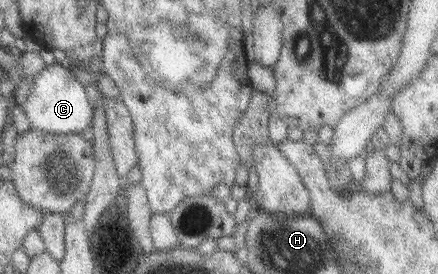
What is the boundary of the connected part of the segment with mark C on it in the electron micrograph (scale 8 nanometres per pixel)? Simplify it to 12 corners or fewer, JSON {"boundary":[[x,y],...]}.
{"boundary":[[64,64],[30,80],[28,130],[81,133],[93,109]]}

